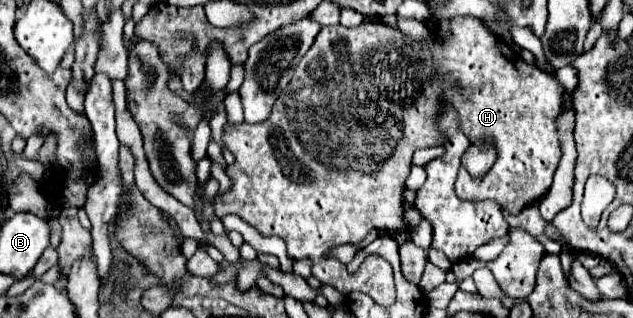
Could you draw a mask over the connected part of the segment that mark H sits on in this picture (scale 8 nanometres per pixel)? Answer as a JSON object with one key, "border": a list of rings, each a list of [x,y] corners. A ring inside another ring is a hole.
{"border":[[[457,16],[451,18],[451,36],[449,38],[441,38],[441,44],[445,46],[445,50],[425,50],[425,46],[413,46],[413,42],[409,42],[409,38],[405,38],[405,34],[401,34],[399,30],[393,30],[385,24],[371,24],[371,22],[363,22],[357,28],[345,28],[341,24],[335,26],[323,26],[321,32],[317,34],[313,46],[307,50],[307,54],[301,58],[301,62],[295,68],[295,76],[291,78],[289,86],[283,90],[285,96],[279,96],[277,102],[273,104],[273,110],[269,114],[267,120],[259,122],[259,124],[225,124],[223,128],[223,146],[229,148],[235,156],[235,162],[227,166],[227,176],[231,180],[231,188],[225,194],[217,194],[213,198],[213,208],[217,218],[223,218],[227,214],[237,214],[241,216],[245,222],[249,222],[251,226],[255,226],[263,236],[279,236],[285,240],[287,244],[287,256],[291,260],[311,260],[311,272],[317,280],[321,280],[323,284],[331,284],[333,288],[337,288],[341,294],[351,294],[351,292],[363,292],[369,294],[373,300],[387,300],[393,302],[395,300],[395,286],[393,286],[393,270],[391,265],[381,256],[372,254],[369,255],[361,264],[359,269],[349,274],[345,270],[345,264],[335,260],[331,256],[331,248],[337,248],[341,244],[347,242],[361,242],[373,228],[377,230],[387,230],[387,232],[395,232],[395,230],[405,230],[405,222],[403,222],[403,190],[405,190],[405,180],[409,176],[409,168],[411,168],[411,156],[417,148],[427,148],[427,146],[439,146],[443,142],[443,136],[437,128],[437,114],[441,108],[441,100],[449,100],[459,118],[461,118],[461,130],[463,134],[473,142],[473,144],[483,144],[483,142],[493,142],[493,146],[497,148],[499,156],[497,162],[493,164],[493,168],[489,170],[489,174],[485,178],[473,180],[470,174],[460,167],[457,179],[455,182],[455,192],[462,200],[481,201],[481,200],[495,200],[501,208],[509,210],[509,214],[519,214],[529,202],[537,200],[539,196],[543,196],[553,182],[553,174],[559,166],[559,158],[561,158],[561,140],[557,134],[557,124],[555,120],[559,118],[561,110],[563,110],[563,84],[535,68],[533,64],[523,62],[523,58],[513,56],[513,50],[497,36],[493,36],[489,32],[489,28],[485,28],[485,24],[473,16]]]}

